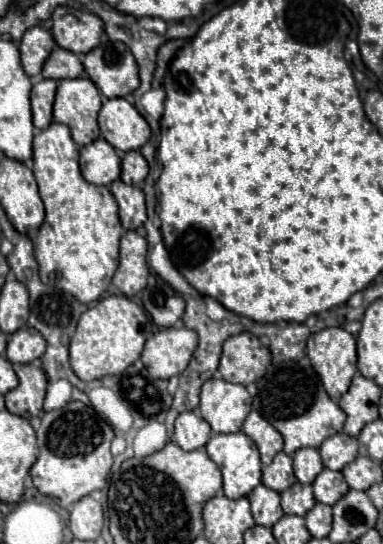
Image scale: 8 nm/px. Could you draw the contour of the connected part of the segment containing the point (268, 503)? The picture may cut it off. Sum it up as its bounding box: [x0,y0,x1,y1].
[248,483,282,527]

